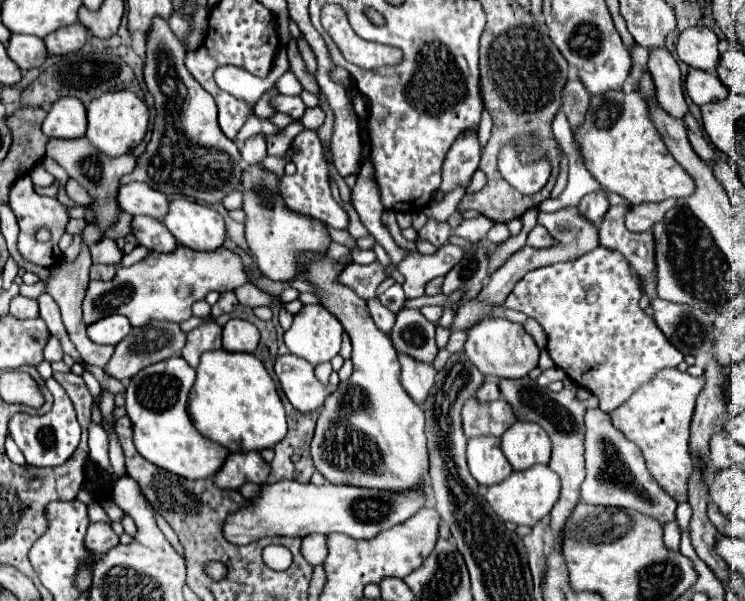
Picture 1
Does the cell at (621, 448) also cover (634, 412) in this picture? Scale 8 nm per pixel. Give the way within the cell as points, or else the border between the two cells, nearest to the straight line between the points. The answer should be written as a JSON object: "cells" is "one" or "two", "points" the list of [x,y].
{"cells":"two","points":[[608,413],[611,423],[631,443],[634,443],[635,447],[639,448],[643,456],[643,463],[646,463],[647,471],[660,487]]}

